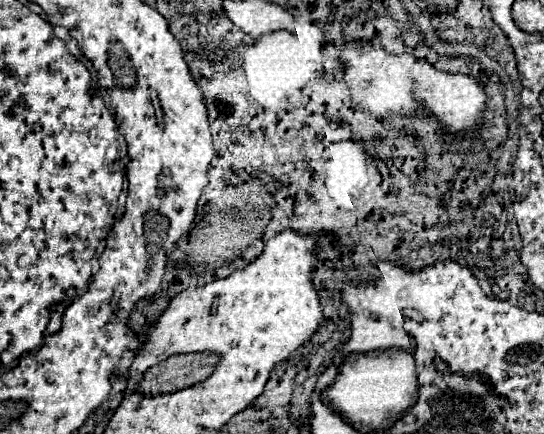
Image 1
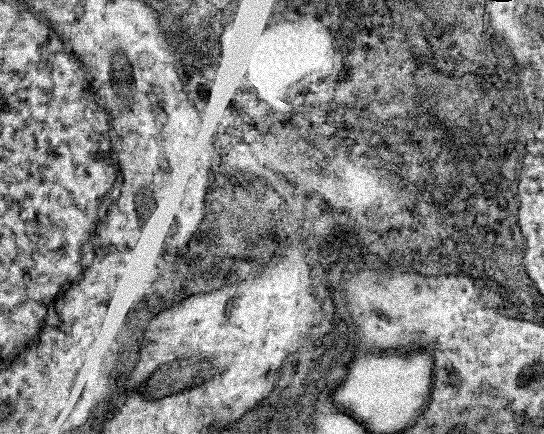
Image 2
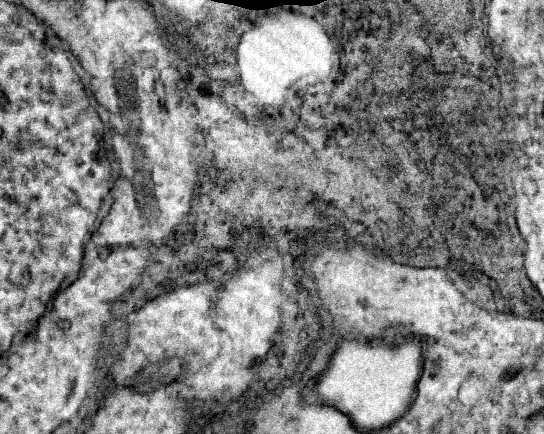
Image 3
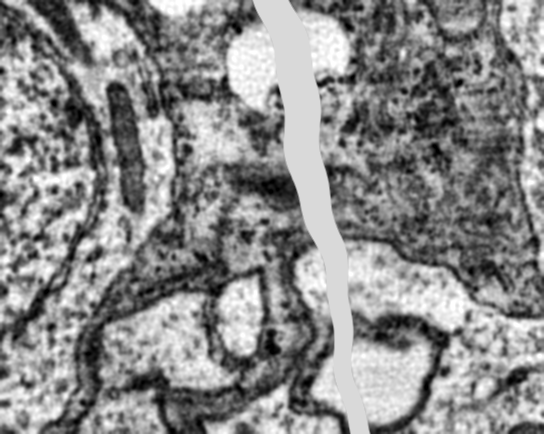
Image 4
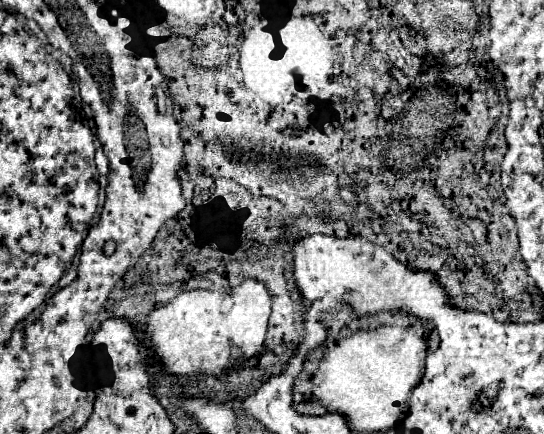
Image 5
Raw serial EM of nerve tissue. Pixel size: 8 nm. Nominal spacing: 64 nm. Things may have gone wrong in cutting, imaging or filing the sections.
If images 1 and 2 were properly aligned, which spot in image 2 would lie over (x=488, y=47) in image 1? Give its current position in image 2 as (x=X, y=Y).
(x=491, y=53)

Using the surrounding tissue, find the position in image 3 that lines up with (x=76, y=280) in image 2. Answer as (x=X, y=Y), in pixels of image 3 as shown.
(x=77, y=278)

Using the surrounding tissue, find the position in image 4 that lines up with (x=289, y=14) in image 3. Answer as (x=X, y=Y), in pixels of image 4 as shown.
(x=306, y=9)

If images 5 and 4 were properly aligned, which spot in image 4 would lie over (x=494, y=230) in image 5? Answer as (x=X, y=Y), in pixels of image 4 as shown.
(x=507, y=226)

